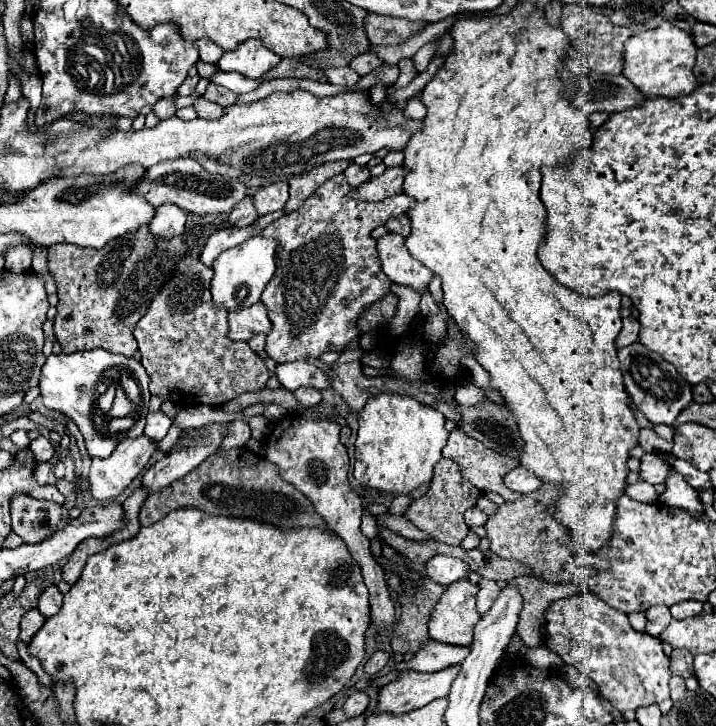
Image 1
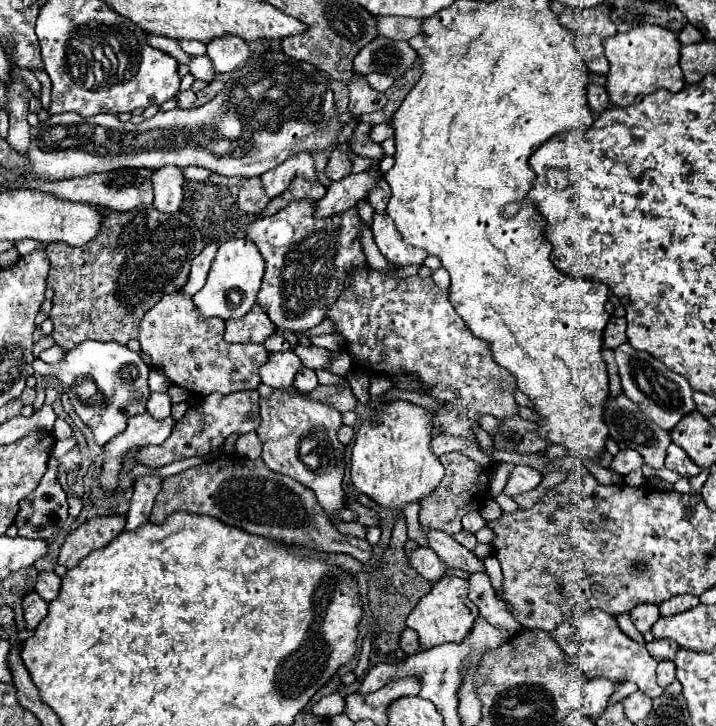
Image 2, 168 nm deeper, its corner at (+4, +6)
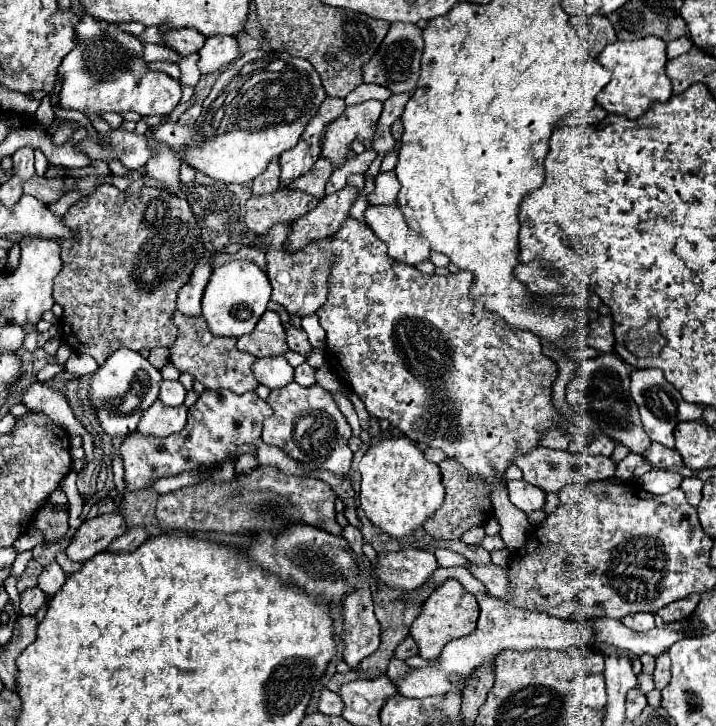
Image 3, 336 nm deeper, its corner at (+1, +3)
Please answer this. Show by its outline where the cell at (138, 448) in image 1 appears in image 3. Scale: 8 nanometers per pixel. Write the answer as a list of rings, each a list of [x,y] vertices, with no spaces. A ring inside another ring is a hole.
[[[154,403],[144,411],[136,431],[144,437],[168,437],[180,433],[186,425],[186,407],[162,407],[162,403]]]

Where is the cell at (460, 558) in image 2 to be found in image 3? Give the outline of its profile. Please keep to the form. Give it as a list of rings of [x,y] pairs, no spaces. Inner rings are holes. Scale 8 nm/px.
[[[468,565],[468,571],[484,583],[492,597],[506,597],[508,593],[508,571],[496,565]]]

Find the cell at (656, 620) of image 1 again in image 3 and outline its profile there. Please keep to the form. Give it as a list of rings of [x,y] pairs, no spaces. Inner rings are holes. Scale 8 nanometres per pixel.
[[[638,613],[638,615],[626,615],[622,623],[632,631],[650,631],[654,627],[654,613]]]

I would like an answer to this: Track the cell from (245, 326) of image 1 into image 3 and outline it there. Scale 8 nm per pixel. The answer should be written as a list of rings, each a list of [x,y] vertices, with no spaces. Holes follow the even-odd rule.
[[[264,311],[262,319],[256,323],[254,331],[238,337],[236,347],[254,357],[284,355],[288,351],[288,345],[286,345],[286,331],[280,325],[278,313]]]

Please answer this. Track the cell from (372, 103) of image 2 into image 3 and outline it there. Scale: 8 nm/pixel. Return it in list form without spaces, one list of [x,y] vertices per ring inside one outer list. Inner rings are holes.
[[[372,99],[346,107],[346,111],[328,127],[322,155],[332,159],[336,165],[342,165],[348,159],[352,141],[360,141],[370,147],[370,137],[374,135],[380,113],[382,101]]]

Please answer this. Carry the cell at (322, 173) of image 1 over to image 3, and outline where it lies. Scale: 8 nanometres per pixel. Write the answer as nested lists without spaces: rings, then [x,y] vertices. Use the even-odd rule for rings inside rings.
[[[278,189],[276,193],[250,197],[246,203],[246,225],[256,235],[264,235],[274,223],[292,223],[304,213],[312,211],[318,199],[306,191],[298,189]]]

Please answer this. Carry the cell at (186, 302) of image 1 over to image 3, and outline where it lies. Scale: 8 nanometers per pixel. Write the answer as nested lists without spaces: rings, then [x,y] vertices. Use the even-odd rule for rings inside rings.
[[[178,311],[172,313],[172,323],[178,329],[176,341],[168,347],[170,349],[170,361],[176,365],[180,373],[190,373],[194,381],[202,383],[206,389],[230,389],[234,393],[246,393],[254,391],[258,387],[258,381],[254,377],[252,365],[256,363],[256,357],[250,353],[242,353],[236,349],[236,338],[218,337],[214,335],[202,317],[188,317]]]

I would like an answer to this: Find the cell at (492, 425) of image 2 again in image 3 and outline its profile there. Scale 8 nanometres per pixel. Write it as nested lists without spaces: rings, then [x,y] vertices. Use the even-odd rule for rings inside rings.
[[[534,447],[528,453],[520,453],[514,455],[512,463],[516,467],[522,469],[524,479],[536,487],[540,487],[542,491],[560,491],[564,485],[568,483],[582,483],[582,481],[600,481],[600,479],[608,479],[614,477],[616,473],[616,463],[612,461],[612,457],[602,457],[602,455],[588,455],[588,453],[576,453],[570,455],[568,451],[554,451],[554,449],[546,449],[546,447]]]

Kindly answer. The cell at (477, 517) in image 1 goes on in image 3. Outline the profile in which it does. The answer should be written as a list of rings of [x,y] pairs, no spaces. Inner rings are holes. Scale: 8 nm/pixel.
[[[476,525],[476,527],[470,527],[460,539],[462,539],[466,545],[478,545],[484,535],[486,535],[486,533],[484,533],[484,527],[482,527],[482,525]]]

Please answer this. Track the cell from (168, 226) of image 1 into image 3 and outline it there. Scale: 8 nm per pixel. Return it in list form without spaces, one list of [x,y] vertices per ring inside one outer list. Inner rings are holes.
[[[158,147],[154,159],[146,163],[146,175],[158,183],[158,187],[178,195],[180,193],[180,163],[174,159],[174,151]]]

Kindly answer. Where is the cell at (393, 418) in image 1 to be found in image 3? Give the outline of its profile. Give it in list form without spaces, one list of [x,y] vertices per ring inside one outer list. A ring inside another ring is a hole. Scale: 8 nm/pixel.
[[[404,435],[382,439],[360,459],[360,507],[366,517],[392,537],[406,537],[442,505],[444,485],[440,467],[424,457],[424,453]]]

